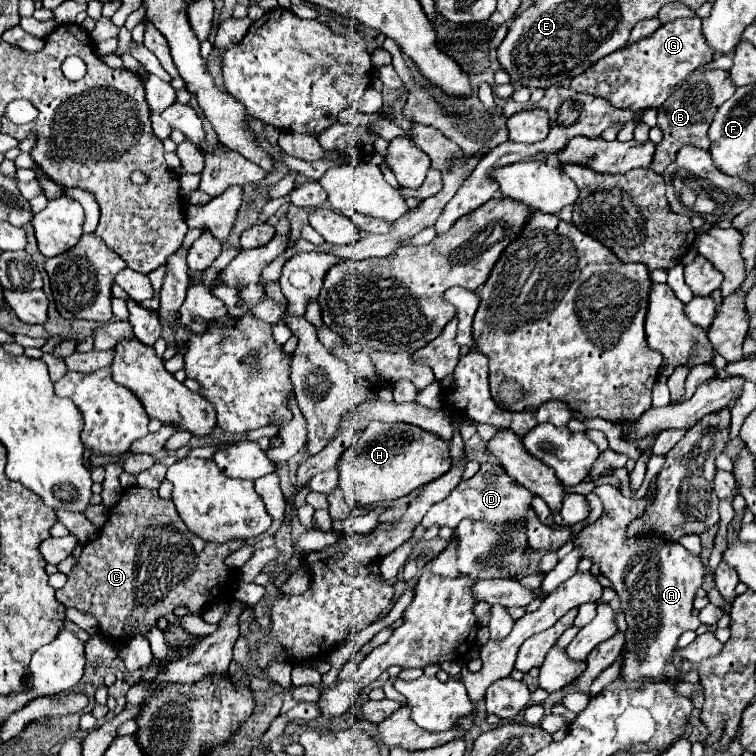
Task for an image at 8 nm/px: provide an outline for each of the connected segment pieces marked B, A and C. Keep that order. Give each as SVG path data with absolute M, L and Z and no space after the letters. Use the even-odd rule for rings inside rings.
M705 70L705 72L691 72L685 80L685 84L673 92L659 108L657 108L657 126L663 130L663 140L661 144L657 144L655 150L655 158L651 162L651 170L661 174L671 160L675 160L677 150L683 144L693 144L697 148L707 150L709 148L709 140L707 140L707 128L713 120L713 114L717 112L717 106L721 106L725 100L729 100L735 94L735 84L729 78L729 72L725 70ZM707 110L707 116L703 116Z
M601 484L593 492L603 500L603 514L577 536L575 546L583 550L583 556L589 556L599 564L603 576L613 582L613 588L621 598L621 610L629 626L625 632L621 678L625 682L669 680L665 666L673 662L679 636L701 626L699 618L693 616L695 592L703 584L701 558L685 550L679 542L663 544L663 540L639 540L639 544L627 544L627 524L643 514L643 508L655 496L655 488L649 498L641 500L623 496L610 484Z
M131 486L123 490L121 500L109 510L109 518L99 532L99 538L85 544L79 554L77 564L67 574L67 584L57 590L57 600L67 608L77 608L81 612L91 612L105 636L121 640L121 636L145 634L159 616L165 616L175 606L187 606L193 614L201 614L205 604L221 598L233 586L233 574L223 564L223 560L241 548L245 542L231 540L227 544L211 544L189 532L189 528L179 518L171 500L159 498L157 490Z

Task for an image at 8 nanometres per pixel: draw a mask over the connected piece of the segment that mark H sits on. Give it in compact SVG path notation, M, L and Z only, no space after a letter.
M371 422L359 444L345 450L339 460L339 486L349 507L367 507L377 502L391 502L403 498L443 476L451 468L449 444L435 434L415 426L401 428L399 424Z

